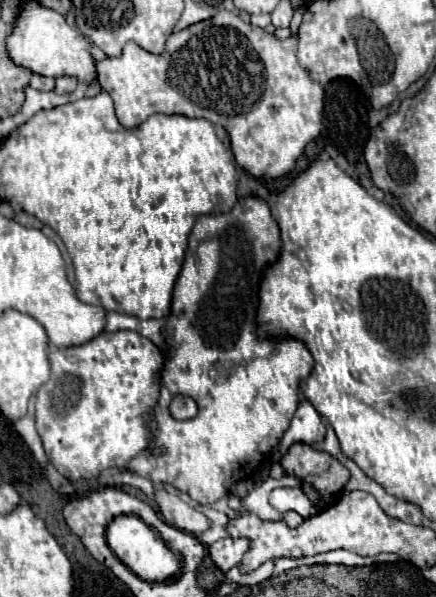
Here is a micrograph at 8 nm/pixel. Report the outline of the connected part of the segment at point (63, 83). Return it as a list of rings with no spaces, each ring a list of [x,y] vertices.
[[[61,76],[57,78],[57,84],[55,84],[55,92],[57,94],[69,94],[77,88],[77,78],[73,76]]]

